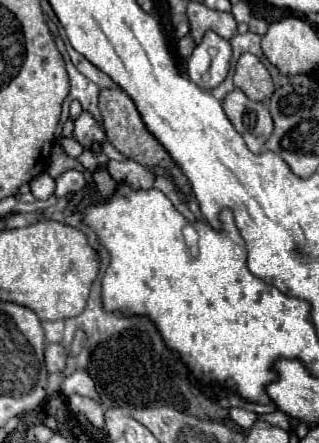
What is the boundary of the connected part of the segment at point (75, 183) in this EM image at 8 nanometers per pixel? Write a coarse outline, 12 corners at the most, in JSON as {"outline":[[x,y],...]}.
{"outline":[[66,171],[56,179],[56,197],[86,185],[84,173]]}

